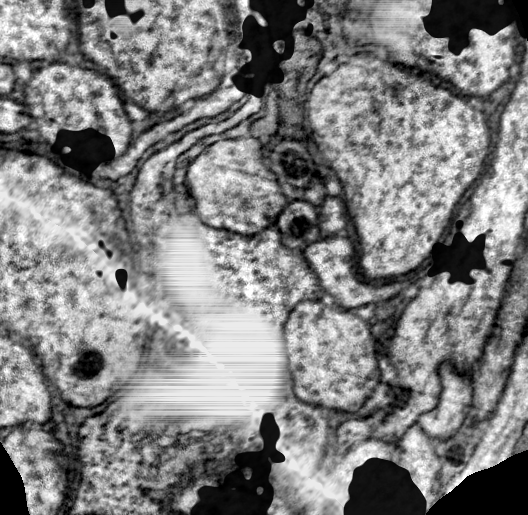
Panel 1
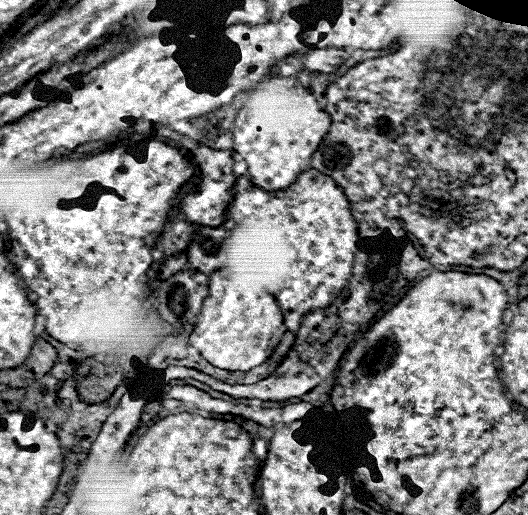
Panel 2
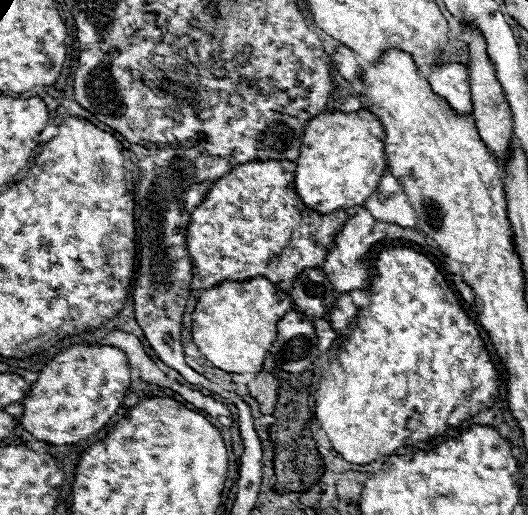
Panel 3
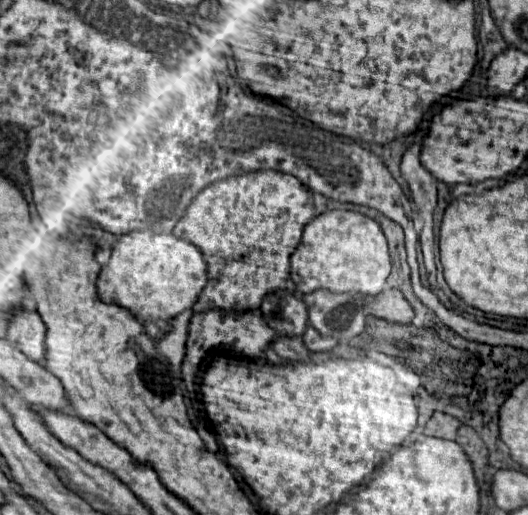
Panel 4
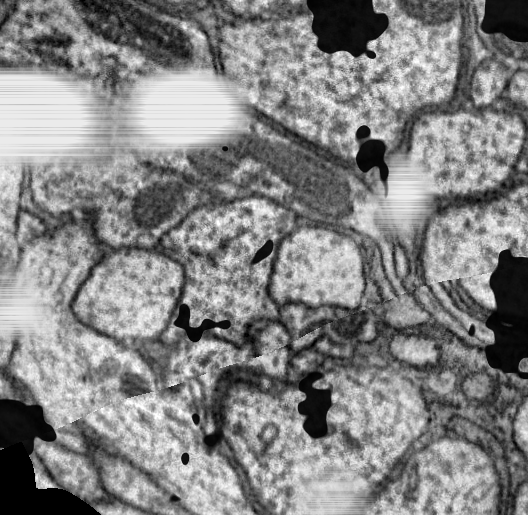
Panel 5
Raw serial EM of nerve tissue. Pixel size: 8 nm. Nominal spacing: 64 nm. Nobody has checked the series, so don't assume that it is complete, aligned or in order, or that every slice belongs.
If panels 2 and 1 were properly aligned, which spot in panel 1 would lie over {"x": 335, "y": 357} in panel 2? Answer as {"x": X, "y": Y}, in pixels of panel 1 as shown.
{"x": 136, "y": 226}

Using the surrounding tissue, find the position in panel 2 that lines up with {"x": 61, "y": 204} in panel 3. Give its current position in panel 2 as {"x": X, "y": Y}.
{"x": 446, "y": 359}

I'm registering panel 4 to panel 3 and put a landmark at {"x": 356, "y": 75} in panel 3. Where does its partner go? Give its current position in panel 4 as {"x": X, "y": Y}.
{"x": 65, "y": 250}

